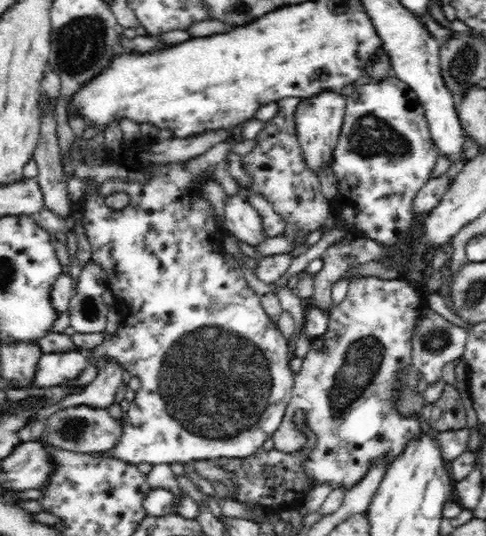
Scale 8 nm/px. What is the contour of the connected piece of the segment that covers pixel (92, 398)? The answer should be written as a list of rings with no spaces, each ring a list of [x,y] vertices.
[[[99,358],[96,361],[97,375],[93,381],[83,387],[78,394],[67,394],[53,405],[46,404],[38,409],[35,420],[43,421],[49,418],[55,411],[71,407],[72,405],[88,404],[94,408],[109,407],[115,399],[117,389],[122,385],[121,374],[123,367],[113,358]]]

